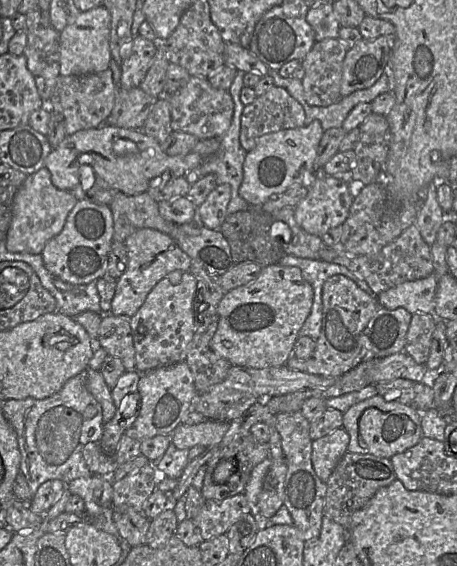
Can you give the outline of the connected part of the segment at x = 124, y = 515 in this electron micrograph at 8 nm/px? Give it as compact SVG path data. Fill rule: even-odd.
M128 507L113 508L113 521L122 538L132 547L146 545L150 519Z

